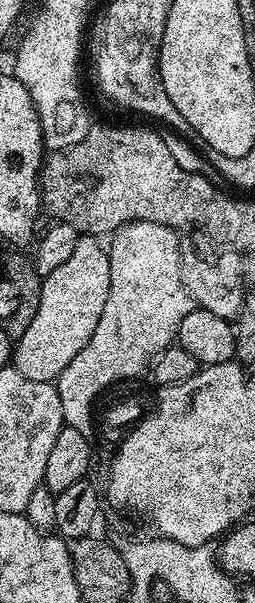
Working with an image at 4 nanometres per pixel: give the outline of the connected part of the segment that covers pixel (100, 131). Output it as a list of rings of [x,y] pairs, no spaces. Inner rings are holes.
[[[91,124],[90,130],[74,146],[55,149],[45,154],[40,174],[40,205],[47,214],[52,215],[55,222],[76,227],[82,235],[113,234],[131,221],[151,221],[168,225],[175,231],[200,231],[200,223],[192,223],[192,219],[200,219],[206,215],[206,199],[215,185],[204,175],[189,173],[180,167],[168,151],[161,132],[158,129],[145,129],[142,125],[98,125]],[[142,193],[146,193],[146,209],[138,205],[142,201]]]

